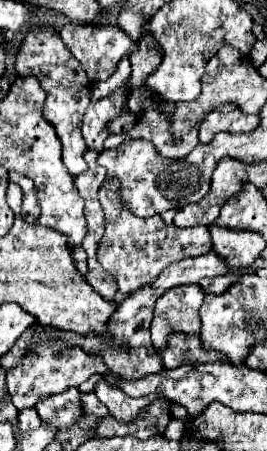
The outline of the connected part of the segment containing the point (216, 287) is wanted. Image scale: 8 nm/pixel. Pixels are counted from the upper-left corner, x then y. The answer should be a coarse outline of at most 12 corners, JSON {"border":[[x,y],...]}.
{"border":[[216,276],[202,278],[200,286],[206,294],[222,294],[240,278]]}

